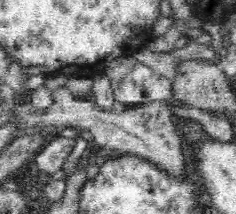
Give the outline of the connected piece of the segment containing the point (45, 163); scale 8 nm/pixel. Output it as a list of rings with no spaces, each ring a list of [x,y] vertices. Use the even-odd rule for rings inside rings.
[[[57,137],[39,152],[35,158],[38,171],[48,176],[58,177],[62,174],[62,168],[72,149],[76,146],[76,138]]]

